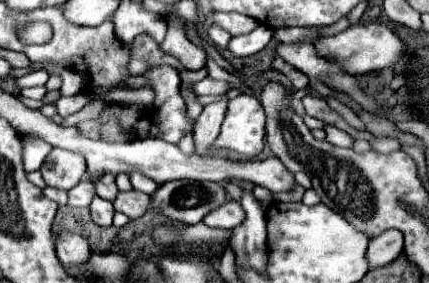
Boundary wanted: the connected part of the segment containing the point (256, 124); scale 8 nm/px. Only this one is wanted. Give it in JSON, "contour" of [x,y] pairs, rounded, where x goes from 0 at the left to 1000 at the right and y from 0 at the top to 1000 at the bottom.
{"contour":[[[564,329],[536,350],[517,463],[499,519],[541,527],[571,565],[592,562],[615,527],[615,428],[615,385],[594,339]]]}

